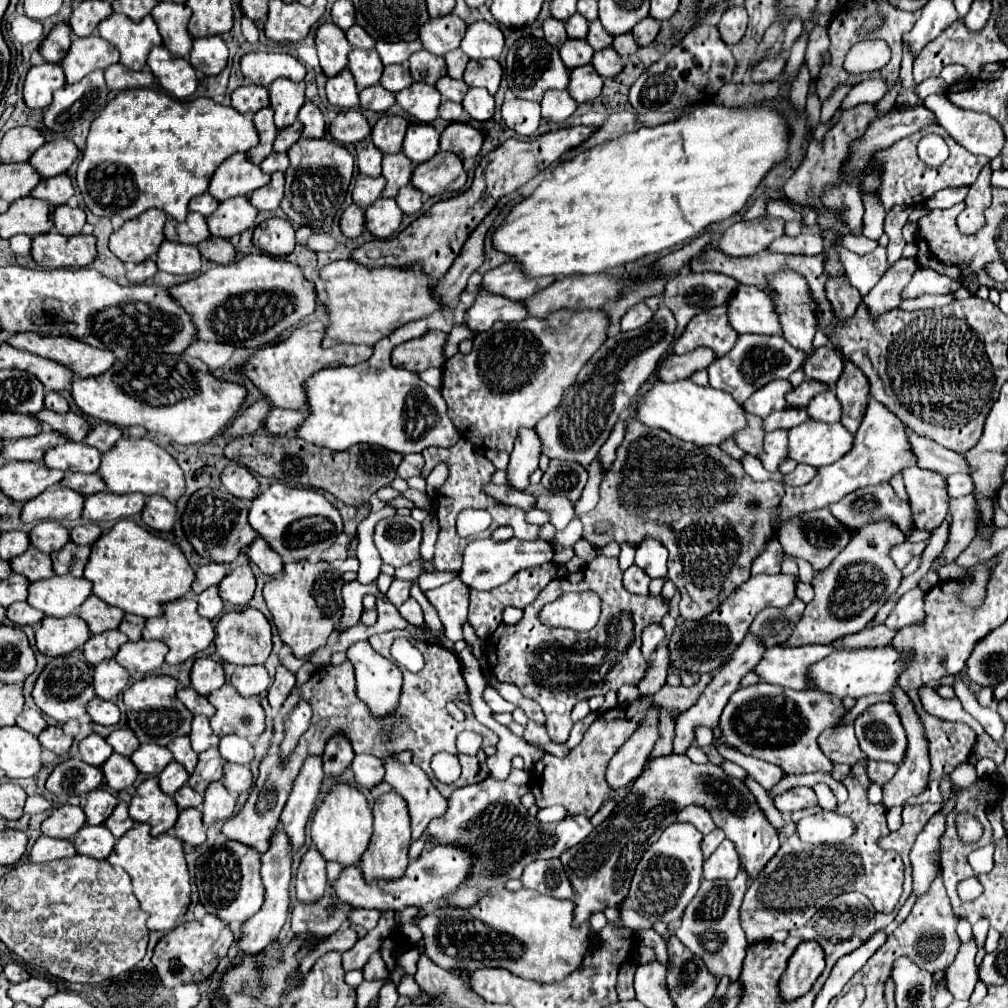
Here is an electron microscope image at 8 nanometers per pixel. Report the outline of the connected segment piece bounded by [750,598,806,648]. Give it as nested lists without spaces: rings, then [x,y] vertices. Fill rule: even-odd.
[[[794,598],[786,608],[766,608],[754,618],[750,632],[766,642],[766,648],[784,644],[790,638],[794,624],[800,620],[804,608],[806,604],[798,598]]]

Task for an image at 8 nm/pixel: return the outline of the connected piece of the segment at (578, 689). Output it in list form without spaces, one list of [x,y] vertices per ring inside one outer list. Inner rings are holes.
[[[596,556],[594,562],[590,562],[586,566],[584,580],[580,584],[570,584],[566,578],[552,580],[538,594],[538,598],[524,608],[524,616],[518,624],[500,626],[496,630],[496,634],[488,636],[488,660],[490,660],[492,674],[496,676],[498,682],[516,684],[524,692],[524,696],[530,696],[532,700],[536,700],[542,706],[542,712],[546,716],[546,730],[548,730],[552,742],[564,744],[573,727],[573,721],[570,717],[574,704],[582,698],[588,698],[588,692],[582,686],[584,682],[594,686],[594,694],[606,694],[608,690],[618,690],[622,684],[638,684],[644,678],[646,660],[642,658],[642,652],[640,652],[640,634],[642,634],[644,626],[656,624],[656,622],[660,624],[660,620],[666,612],[668,612],[668,602],[664,602],[660,596],[638,596],[638,594],[630,594],[624,588],[622,572],[618,568],[616,558]],[[582,590],[592,590],[602,600],[602,614],[600,614],[598,626],[592,632],[572,632],[572,630],[564,630],[564,628],[552,628],[552,626],[546,626],[540,622],[538,612],[542,606],[556,600],[564,592],[582,592]]]

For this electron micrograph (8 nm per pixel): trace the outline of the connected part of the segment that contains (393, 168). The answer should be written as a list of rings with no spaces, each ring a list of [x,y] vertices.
[[[402,152],[388,154],[382,160],[382,176],[386,178],[386,188],[384,188],[382,196],[394,198],[398,194],[398,190],[410,182],[412,162],[408,162],[408,158]]]

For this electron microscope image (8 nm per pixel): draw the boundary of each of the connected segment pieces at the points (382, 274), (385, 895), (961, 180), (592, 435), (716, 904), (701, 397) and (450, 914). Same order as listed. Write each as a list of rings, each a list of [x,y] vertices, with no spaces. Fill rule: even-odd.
[[[338,260],[324,266],[318,272],[326,290],[326,336],[322,346],[330,348],[342,342],[348,344],[368,344],[374,346],[380,338],[388,336],[396,326],[404,326],[406,322],[420,320],[440,306],[430,298],[428,278],[418,270],[396,270],[396,268],[376,268],[368,270],[358,266],[352,260]]]
[[[434,846],[432,850],[424,850],[416,860],[408,864],[406,874],[394,882],[364,882],[360,866],[346,866],[342,868],[336,882],[332,882],[332,890],[340,902],[346,902],[356,908],[376,908],[380,912],[398,912],[406,906],[426,906],[434,900],[446,898],[468,880],[468,870],[472,870],[472,862],[476,862],[476,854],[472,850],[464,850],[464,846]]]
[[[930,124],[928,128],[912,134],[912,136],[906,136],[902,140],[898,140],[896,144],[892,144],[890,148],[886,150],[880,150],[876,154],[876,160],[882,160],[884,162],[884,170],[882,170],[882,186],[880,186],[880,198],[884,202],[884,208],[890,210],[892,206],[918,206],[922,204],[922,198],[932,198],[934,192],[946,188],[946,186],[962,186],[962,184],[972,184],[980,170],[986,166],[986,158],[980,158],[980,156],[972,156],[972,154],[962,148],[960,144],[956,144],[953,138],[948,136],[948,132],[945,131],[940,124]],[[928,132],[936,132],[946,140],[948,146],[950,146],[950,156],[944,164],[940,164],[938,168],[930,168],[928,164],[922,164],[922,160],[916,156],[916,146],[918,146],[918,140],[922,136],[926,136]]]
[[[660,304],[652,320],[642,328],[606,338],[604,346],[600,346],[600,350],[580,370],[576,382],[566,390],[560,406],[552,414],[548,414],[548,418],[542,418],[534,428],[540,436],[542,452],[548,458],[574,460],[582,466],[588,466],[598,456],[598,450],[608,440],[612,426],[630,406],[640,386],[650,378],[654,366],[658,364],[662,354],[666,354],[674,338],[676,320],[664,304]]]
[[[740,868],[734,880],[712,880],[712,882],[704,880],[700,884],[700,890],[696,892],[696,898],[692,898],[692,902],[684,910],[682,922],[676,930],[680,942],[708,966],[708,972],[712,976],[716,978],[728,976],[730,982],[740,978],[742,962],[748,946],[738,916],[746,888],[748,888],[748,874],[744,868]]]
[[[690,378],[680,380],[680,382],[652,382],[650,390],[636,398],[636,420],[640,420],[646,426],[666,430],[668,434],[694,442],[698,446],[708,446],[708,444],[720,444],[726,438],[732,438],[734,432],[742,430],[746,426],[744,410],[734,398],[722,390],[716,390],[712,386],[696,386]]]
[[[520,888],[516,892],[512,890],[498,890],[488,892],[476,906],[470,906],[468,910],[460,910],[456,906],[448,906],[446,900],[440,900],[432,906],[432,910],[418,922],[424,940],[426,940],[426,956],[432,958],[440,968],[452,972],[452,970],[468,970],[474,972],[478,968],[506,968],[512,974],[520,978],[530,978],[538,982],[560,982],[570,972],[574,972],[580,966],[582,956],[590,948],[590,926],[582,924],[578,930],[572,928],[572,908],[574,902],[570,900],[556,900],[546,898],[534,890]]]

